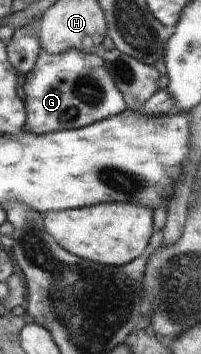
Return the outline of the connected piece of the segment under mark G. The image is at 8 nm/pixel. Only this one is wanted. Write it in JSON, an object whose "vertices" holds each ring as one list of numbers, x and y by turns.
{"vertices":[[68,48,57,54,42,50,34,69,26,74,23,87,27,107,26,129,38,135,86,127,127,109,101,54,78,48]]}

